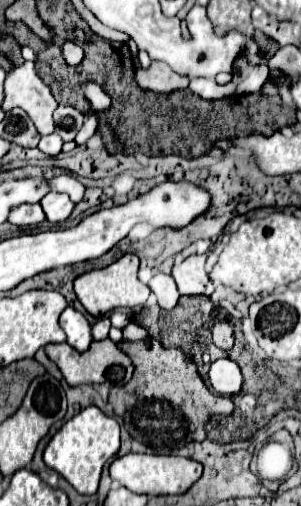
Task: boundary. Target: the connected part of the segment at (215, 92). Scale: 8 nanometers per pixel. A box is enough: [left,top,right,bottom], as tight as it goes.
[189,77,241,99]

